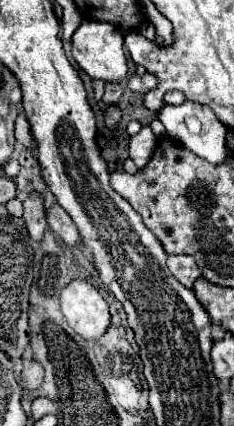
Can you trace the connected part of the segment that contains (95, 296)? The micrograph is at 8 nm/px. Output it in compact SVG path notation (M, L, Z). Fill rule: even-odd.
M73 279L61 289L59 301L67 323L83 339L95 341L107 331L111 319L107 303L89 281Z

